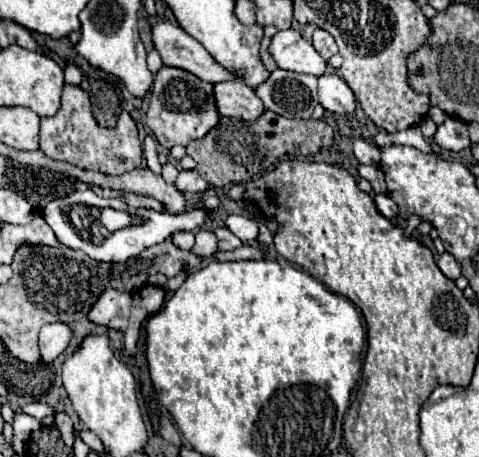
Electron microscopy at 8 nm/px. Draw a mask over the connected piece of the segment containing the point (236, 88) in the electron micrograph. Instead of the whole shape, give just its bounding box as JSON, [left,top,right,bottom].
[213,81,265,121]

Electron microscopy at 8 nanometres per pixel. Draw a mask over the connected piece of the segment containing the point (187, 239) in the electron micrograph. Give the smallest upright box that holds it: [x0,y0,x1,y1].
[173,231,195,250]

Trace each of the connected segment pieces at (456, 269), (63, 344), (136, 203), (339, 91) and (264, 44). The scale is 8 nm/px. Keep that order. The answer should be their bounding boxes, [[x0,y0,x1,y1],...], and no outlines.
[[437,251,461,279],[39,323,73,363],[119,193,163,211],[319,73,357,115],[259,37,277,71]]

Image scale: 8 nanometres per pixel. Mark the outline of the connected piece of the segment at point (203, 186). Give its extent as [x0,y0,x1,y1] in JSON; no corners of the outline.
[175,169,209,193]

